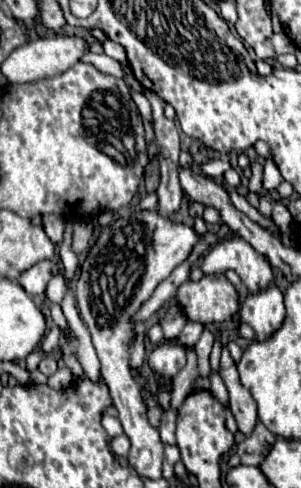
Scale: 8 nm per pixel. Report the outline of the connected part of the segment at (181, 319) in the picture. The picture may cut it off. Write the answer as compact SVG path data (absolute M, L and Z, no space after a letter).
M172 304L168 308L164 320L160 322L162 332L164 332L164 338L170 340L170 342L178 340L178 336L180 336L180 332L182 332L182 328L184 328L186 322L188 322L188 318L184 316L184 310L178 304Z

